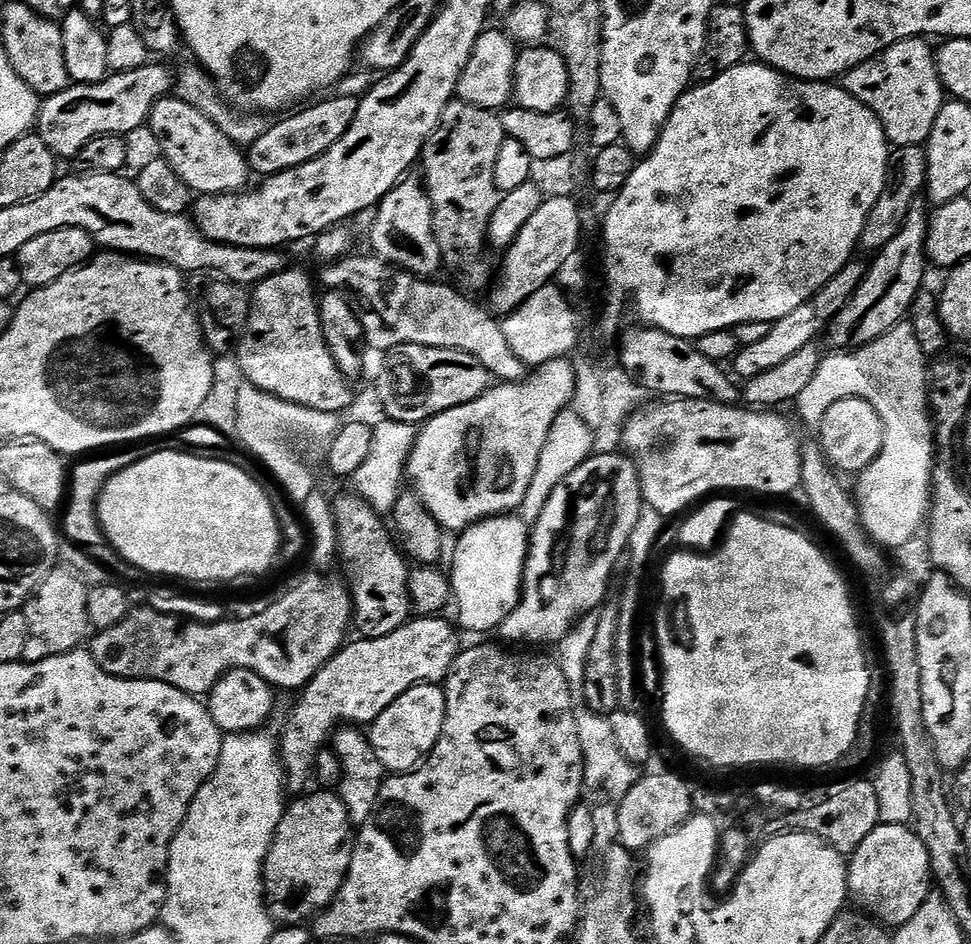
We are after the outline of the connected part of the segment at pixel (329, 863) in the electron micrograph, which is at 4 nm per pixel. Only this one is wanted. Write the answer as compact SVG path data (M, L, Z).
M315 790L309 791L307 794L301 795L299 798L287 805L284 809L284 817L282 822L278 822L278 830L272 839L270 850L266 854L266 862L264 863L264 898L268 901L268 913L271 914L273 921L277 925L307 925L316 919L325 908L331 906L334 898L338 894L338 890L344 881L344 875L350 870L350 862L352 861L352 852L356 849L356 836L354 835L354 825L350 814L346 810L346 806L342 802L342 798L332 790Z

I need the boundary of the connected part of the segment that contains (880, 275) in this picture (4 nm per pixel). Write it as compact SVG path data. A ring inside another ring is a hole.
M917 202L912 205L898 234L894 234L888 245L880 249L873 259L877 260L865 271L862 286L858 286L854 298L846 302L846 310L842 310L842 314L838 314L838 318L834 318L828 325L826 341L828 340L829 349L861 348L864 344L882 338L882 334L886 334L895 324L901 323L907 317L904 315L911 310L912 303L924 284L924 243L929 215L929 209L923 203Z

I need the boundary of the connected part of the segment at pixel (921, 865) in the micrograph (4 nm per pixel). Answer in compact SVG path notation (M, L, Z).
M880 824L854 852L848 867L849 897L859 909L892 928L914 918L932 892L929 852L905 824Z

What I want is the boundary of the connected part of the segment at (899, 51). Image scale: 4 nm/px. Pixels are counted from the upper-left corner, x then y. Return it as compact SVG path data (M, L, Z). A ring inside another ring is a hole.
M913 38L903 40L874 58L854 66L842 78L842 86L858 98L880 120L889 145L906 146L927 145L930 130L934 130L934 118L946 103L944 84L940 81L936 53L927 39Z

